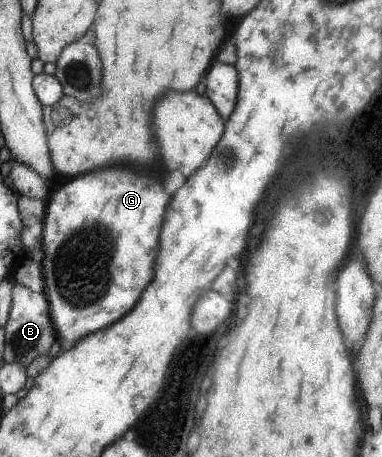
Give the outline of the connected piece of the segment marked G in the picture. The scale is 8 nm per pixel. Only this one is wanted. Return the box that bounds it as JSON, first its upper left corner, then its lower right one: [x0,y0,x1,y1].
[39,169,170,348]

